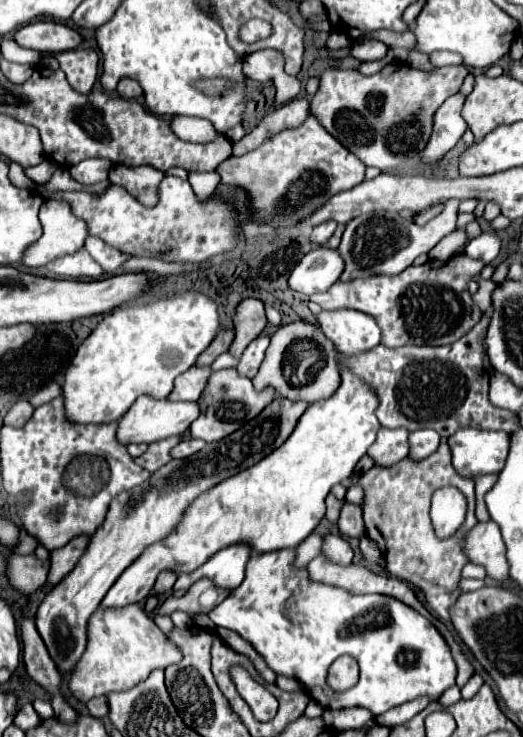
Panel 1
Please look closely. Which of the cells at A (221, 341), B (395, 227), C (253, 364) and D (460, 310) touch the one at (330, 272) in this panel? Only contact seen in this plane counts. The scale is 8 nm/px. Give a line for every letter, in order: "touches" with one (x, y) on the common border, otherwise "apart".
A: apart
B: touches (343, 260)
C: apart
D: touches (326, 290)

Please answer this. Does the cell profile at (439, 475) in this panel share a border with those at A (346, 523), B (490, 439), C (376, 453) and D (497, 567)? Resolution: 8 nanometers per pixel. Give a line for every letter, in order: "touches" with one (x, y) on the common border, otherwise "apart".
A: touches (363, 519)
B: touches (452, 464)
C: touches (392, 464)
D: touches (462, 541)

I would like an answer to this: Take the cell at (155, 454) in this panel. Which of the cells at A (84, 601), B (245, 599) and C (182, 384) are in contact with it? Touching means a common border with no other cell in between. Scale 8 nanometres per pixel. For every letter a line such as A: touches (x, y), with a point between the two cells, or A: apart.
A: touches (162, 466)
B: apart
C: apart

